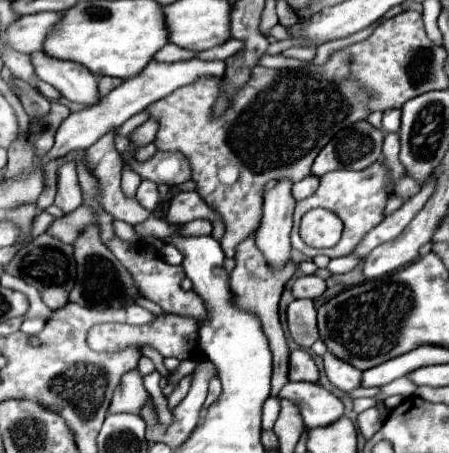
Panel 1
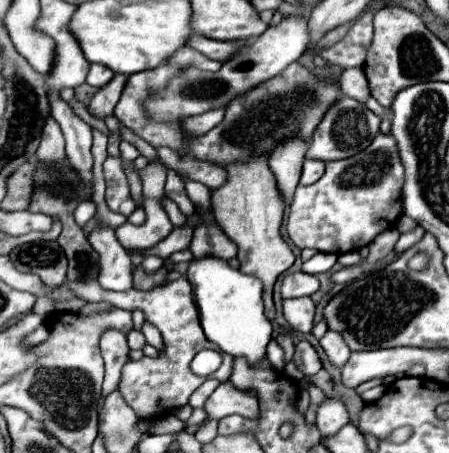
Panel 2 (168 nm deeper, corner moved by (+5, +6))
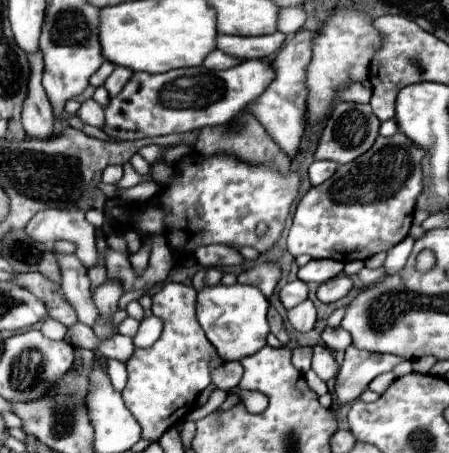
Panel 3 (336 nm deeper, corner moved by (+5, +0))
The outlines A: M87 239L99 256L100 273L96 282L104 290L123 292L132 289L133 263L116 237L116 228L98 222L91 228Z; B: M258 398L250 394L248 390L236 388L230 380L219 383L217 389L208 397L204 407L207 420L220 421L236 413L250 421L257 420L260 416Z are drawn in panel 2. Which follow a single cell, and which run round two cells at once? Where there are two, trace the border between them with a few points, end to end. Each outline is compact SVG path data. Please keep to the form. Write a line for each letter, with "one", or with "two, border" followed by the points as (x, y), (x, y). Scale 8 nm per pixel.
A: one
B: one

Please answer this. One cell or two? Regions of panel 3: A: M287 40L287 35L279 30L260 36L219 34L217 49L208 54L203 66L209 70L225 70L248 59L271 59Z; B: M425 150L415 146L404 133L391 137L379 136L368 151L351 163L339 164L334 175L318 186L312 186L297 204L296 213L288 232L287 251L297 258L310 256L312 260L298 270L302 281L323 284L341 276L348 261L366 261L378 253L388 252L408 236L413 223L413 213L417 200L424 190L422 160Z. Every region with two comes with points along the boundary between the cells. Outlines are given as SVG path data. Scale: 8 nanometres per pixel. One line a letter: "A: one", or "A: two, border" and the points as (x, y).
A: two, border (217, 48), (227, 54), (245, 59)
B: two, border (312, 260), (332, 258), (344, 264)

